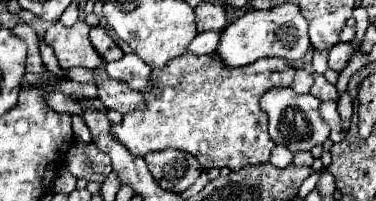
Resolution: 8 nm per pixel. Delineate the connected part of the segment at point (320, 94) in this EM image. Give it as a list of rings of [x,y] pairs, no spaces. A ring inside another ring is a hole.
[[[312,73],[312,77],[314,77],[314,83],[312,83],[312,89],[310,89],[310,93],[314,95],[314,97],[318,97],[320,101],[338,101],[338,91],[336,91],[336,87],[332,85],[332,83],[328,83],[326,79],[324,79],[324,75],[318,75],[318,73]]]

